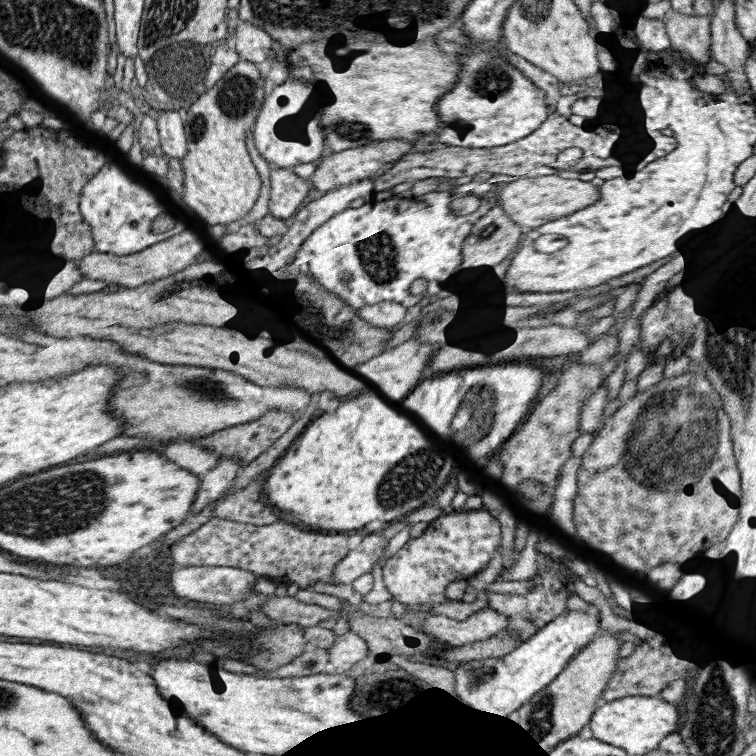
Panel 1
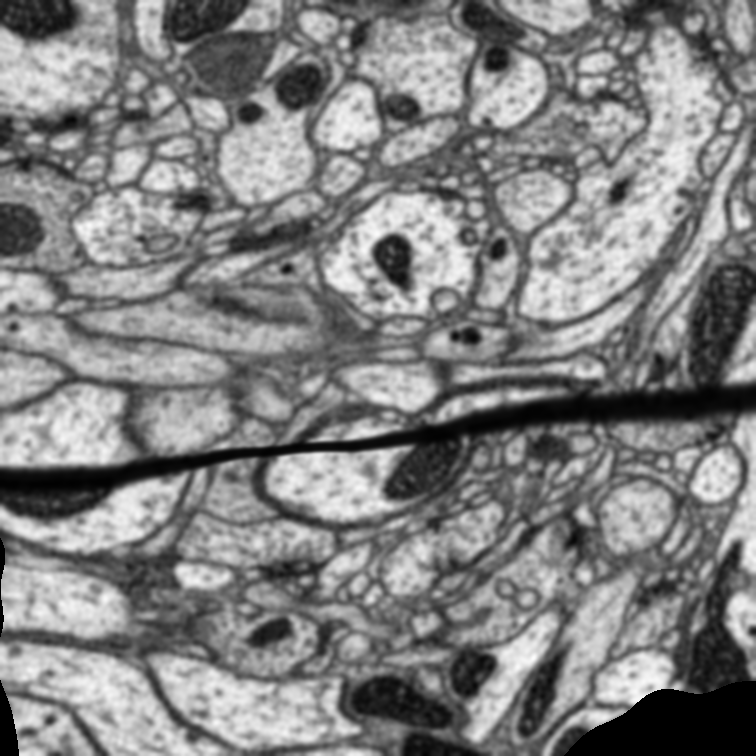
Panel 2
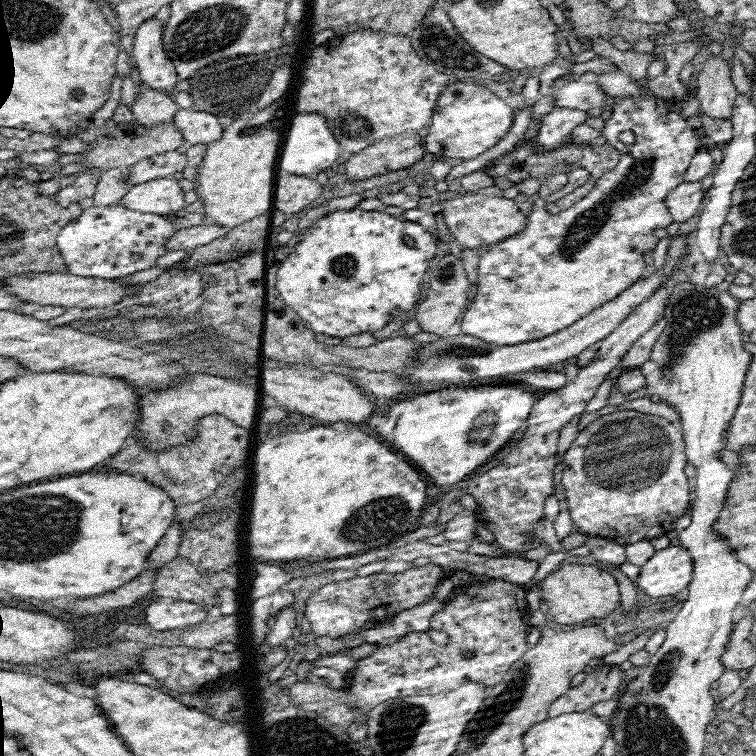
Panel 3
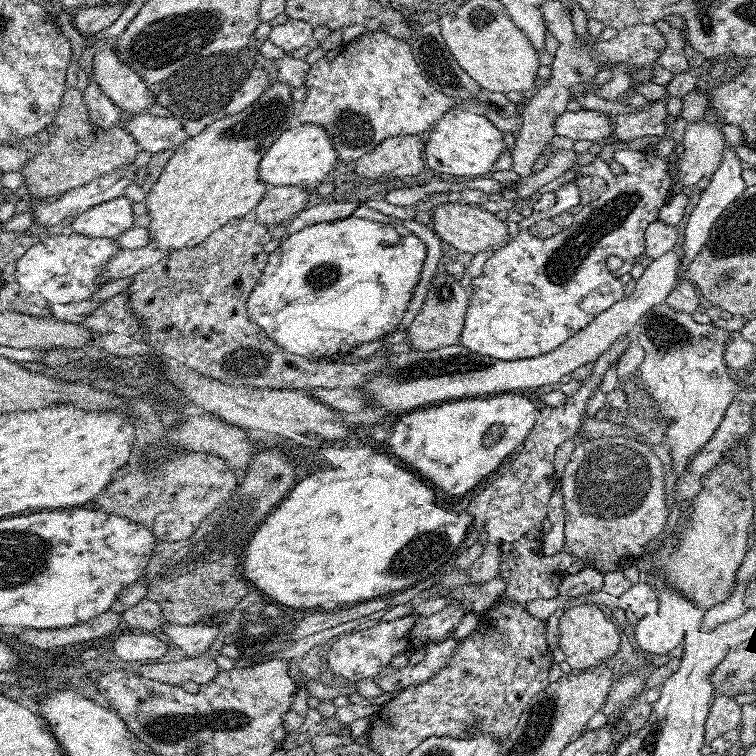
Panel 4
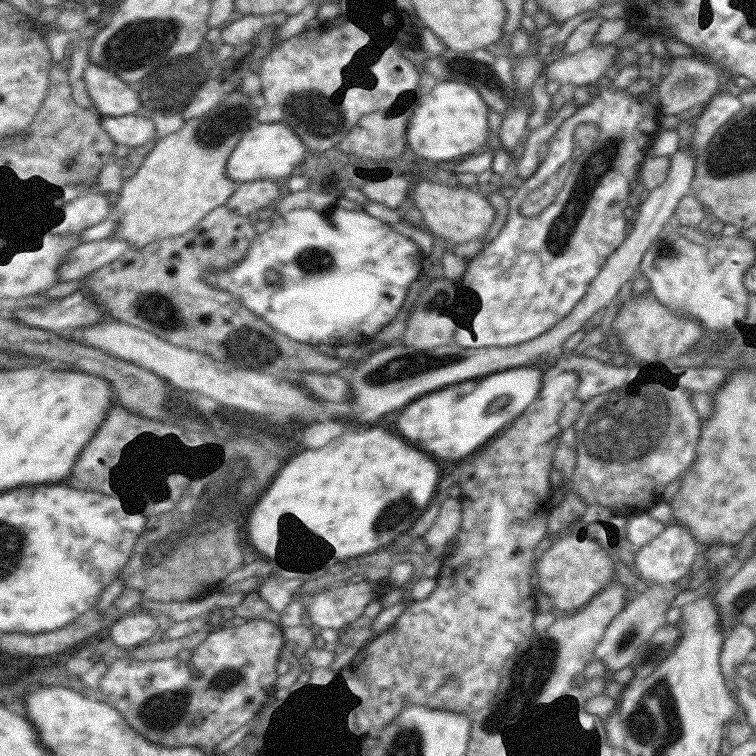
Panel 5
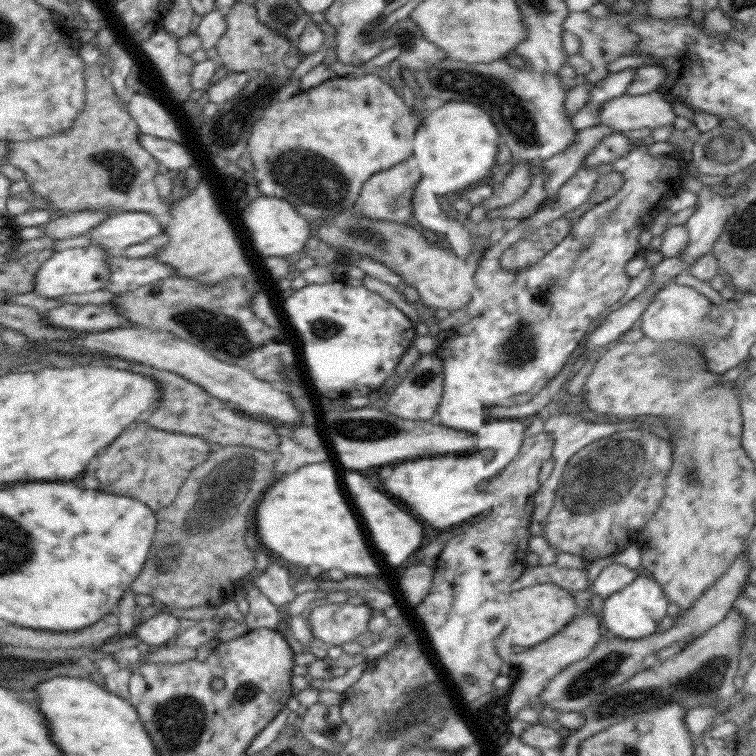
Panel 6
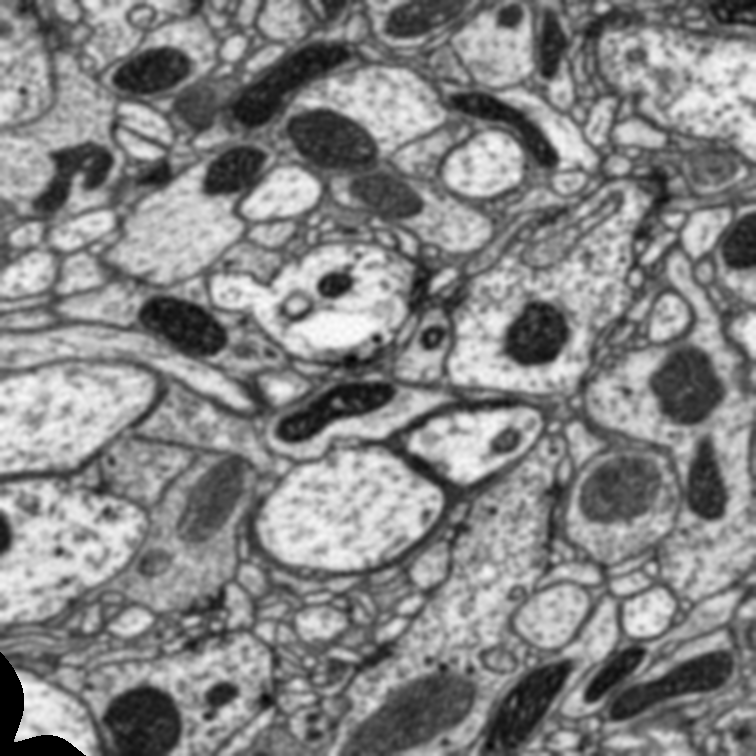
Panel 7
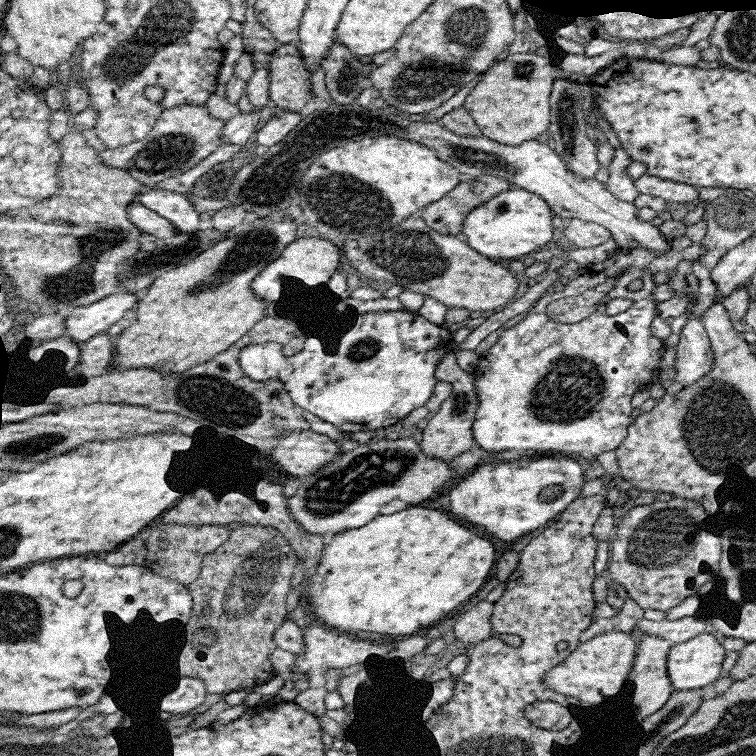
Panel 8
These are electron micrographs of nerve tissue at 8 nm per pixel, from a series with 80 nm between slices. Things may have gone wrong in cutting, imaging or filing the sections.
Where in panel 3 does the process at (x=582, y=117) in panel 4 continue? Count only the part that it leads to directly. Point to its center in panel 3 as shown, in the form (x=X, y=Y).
(x=578, y=96)

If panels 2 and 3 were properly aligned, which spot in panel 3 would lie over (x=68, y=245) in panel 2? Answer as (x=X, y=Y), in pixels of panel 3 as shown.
(x=54, y=255)

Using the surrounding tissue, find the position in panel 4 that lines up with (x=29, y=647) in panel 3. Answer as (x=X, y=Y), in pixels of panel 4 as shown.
(x=2, y=671)

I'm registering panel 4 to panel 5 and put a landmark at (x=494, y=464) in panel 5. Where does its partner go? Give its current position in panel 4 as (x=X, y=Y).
(x=500, y=499)

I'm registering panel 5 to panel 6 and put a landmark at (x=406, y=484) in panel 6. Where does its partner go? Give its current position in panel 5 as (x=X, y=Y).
(x=424, y=419)

